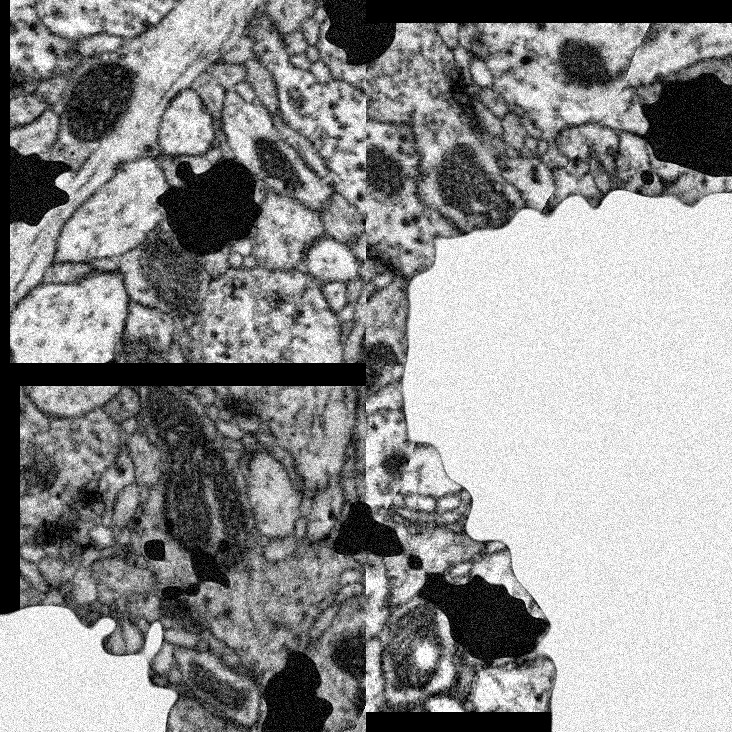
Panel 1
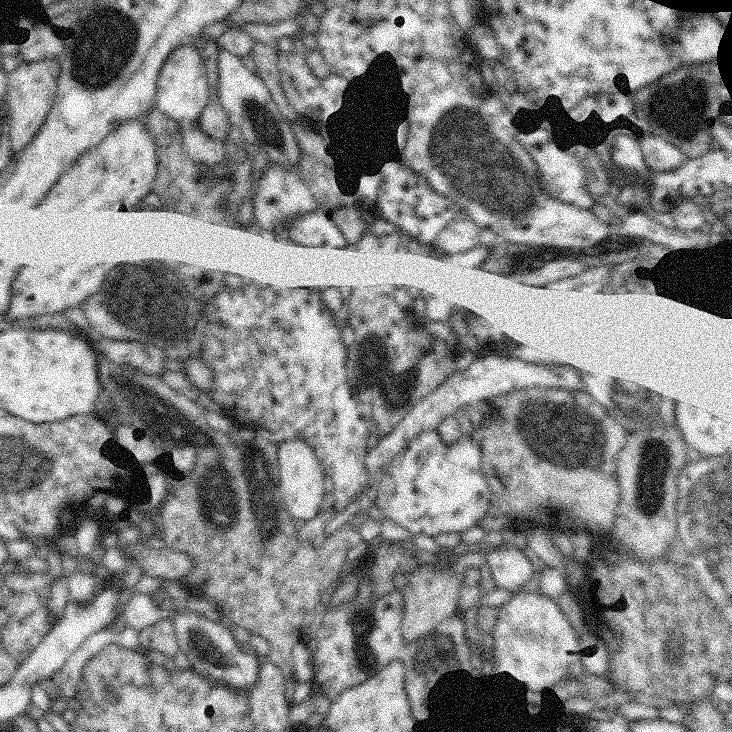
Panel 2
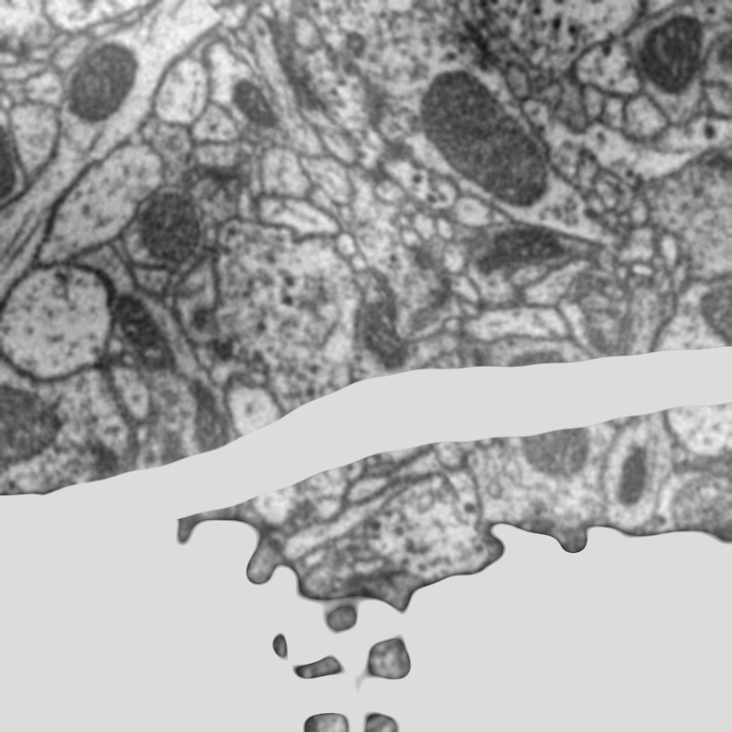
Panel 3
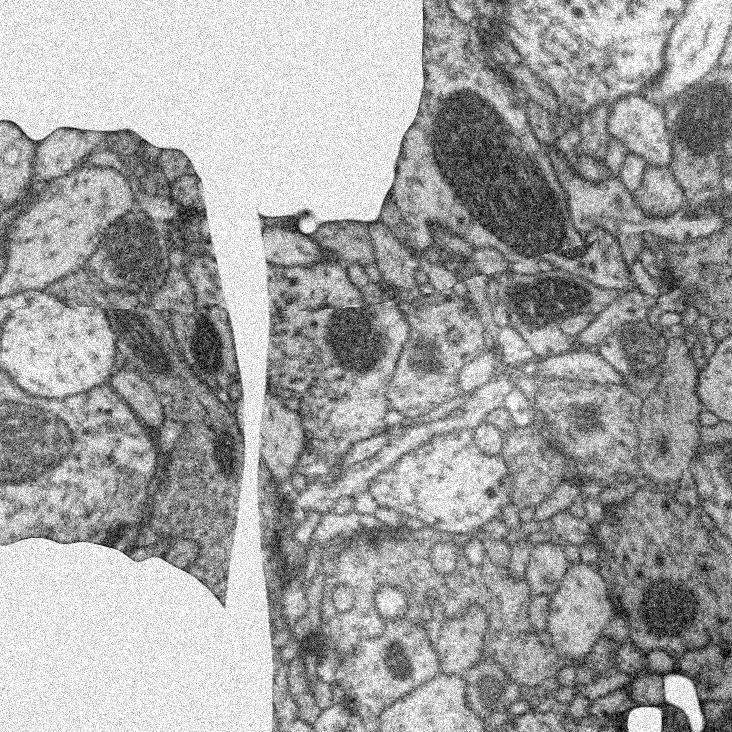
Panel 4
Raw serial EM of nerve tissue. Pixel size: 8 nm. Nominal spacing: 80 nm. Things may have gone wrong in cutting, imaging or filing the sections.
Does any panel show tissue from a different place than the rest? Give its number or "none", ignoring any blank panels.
none

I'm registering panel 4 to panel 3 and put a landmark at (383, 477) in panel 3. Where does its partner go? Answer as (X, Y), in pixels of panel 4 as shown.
(398, 431)

